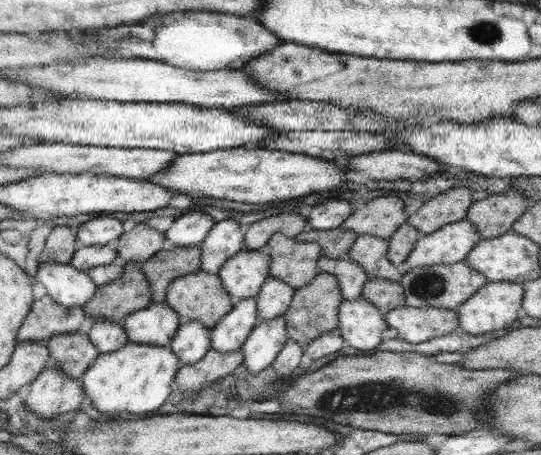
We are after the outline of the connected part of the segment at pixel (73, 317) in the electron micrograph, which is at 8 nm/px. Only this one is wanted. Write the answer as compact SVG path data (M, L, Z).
M50 295L34 300L17 334L17 342L46 342L57 334L76 333L87 318L83 307L65 307Z

